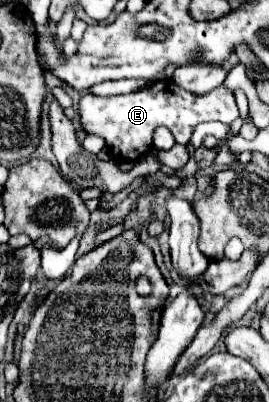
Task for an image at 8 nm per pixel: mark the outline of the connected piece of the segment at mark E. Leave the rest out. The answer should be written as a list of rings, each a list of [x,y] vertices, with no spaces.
[[[164,79],[128,95],[96,97],[92,93],[84,93],[78,103],[78,117],[80,127],[86,133],[98,135],[106,141],[106,149],[112,153],[112,157],[122,161],[138,161],[152,147],[152,133],[156,127],[168,127],[174,133],[176,143],[184,145],[190,141],[198,123],[232,123],[238,117],[238,107],[234,105],[234,95],[224,87],[216,87],[206,95],[194,95],[178,87],[172,79]]]

